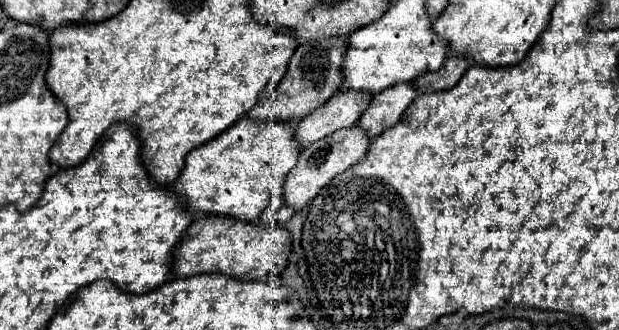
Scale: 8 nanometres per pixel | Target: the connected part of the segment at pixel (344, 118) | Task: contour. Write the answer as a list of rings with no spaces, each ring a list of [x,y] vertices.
[[[340,89],[298,123],[296,139],[302,143],[302,147],[308,147],[338,129],[354,125],[370,101],[372,97],[366,97],[366,93],[342,93]]]

